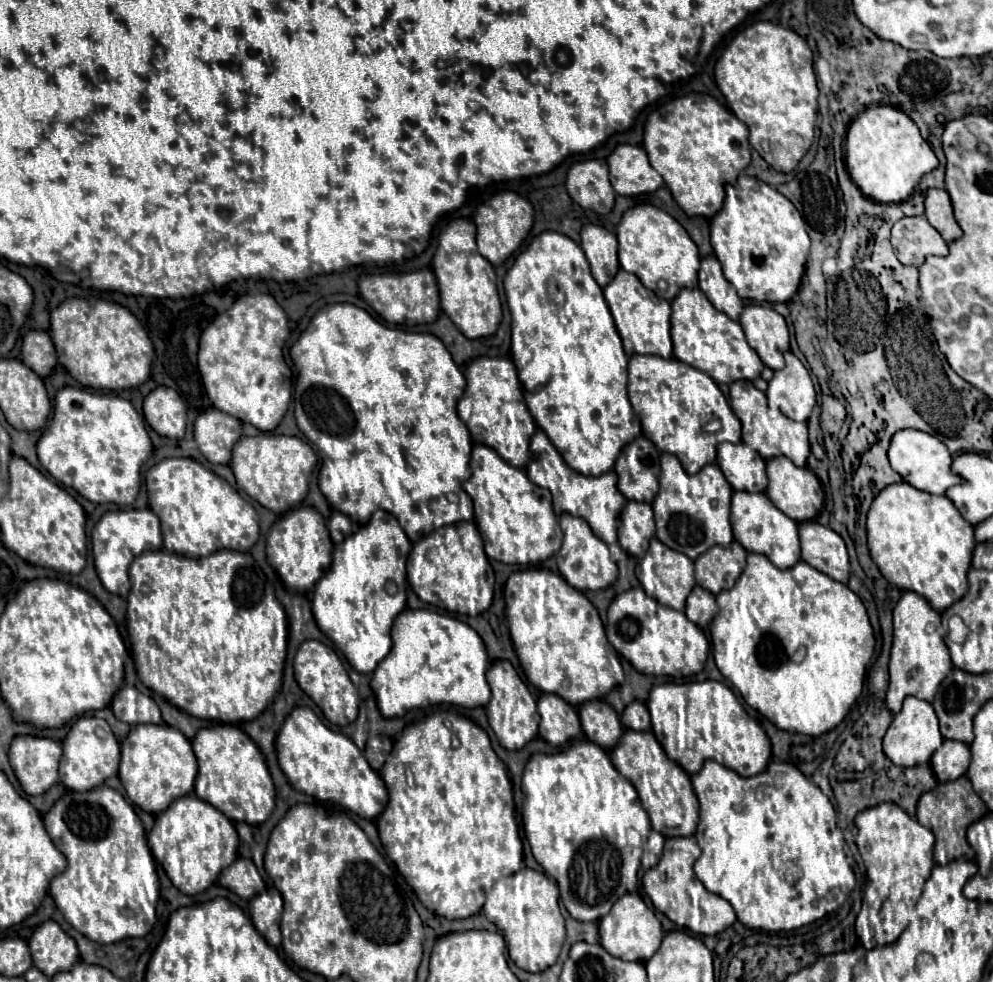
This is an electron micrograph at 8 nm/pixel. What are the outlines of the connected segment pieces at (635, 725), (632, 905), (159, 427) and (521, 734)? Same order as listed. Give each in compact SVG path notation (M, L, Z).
M633 701L633 703L623 711L621 723L625 725L625 729L633 729L633 731L651 731L651 715L649 715L645 703Z
M627 893L615 901L609 915L601 917L599 937L601 937L599 939L601 947L609 955L619 957L623 961L647 961L659 949L661 939L663 939L663 929L661 929L661 923L657 921L655 913L645 905L645 901L639 895Z
M153 389L143 401L143 415L151 429L161 437L183 439L187 425L187 409L173 389Z
M495 661L487 671L487 681L491 685L491 701L487 705L487 717L493 733L497 735L501 747L523 749L537 735L537 703L529 693L527 685L519 679L517 671L509 661Z

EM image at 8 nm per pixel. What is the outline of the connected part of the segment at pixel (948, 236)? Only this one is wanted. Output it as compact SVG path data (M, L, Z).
M929 189L925 199L925 217L941 233L941 237L951 243L963 235L961 227L953 217L953 205L945 189Z

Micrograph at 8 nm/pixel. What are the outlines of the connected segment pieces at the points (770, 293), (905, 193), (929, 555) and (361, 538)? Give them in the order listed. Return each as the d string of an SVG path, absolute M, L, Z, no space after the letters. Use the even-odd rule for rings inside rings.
M745 173L735 187L727 185L725 205L711 219L711 245L737 295L767 303L787 303L797 293L809 255L809 235L795 205L777 189Z
M873 105L865 109L849 127L847 139L845 139L845 165L853 179L853 183L865 193L869 199L877 203L901 203L905 201L913 189L919 185L921 177L925 173L931 173L939 163L927 141L921 137L919 127L899 109L889 105Z
M893 483L885 487L873 501L867 515L867 537L871 559L879 567L881 575L901 591L913 591L929 601L939 613L949 609L953 601L959 601L967 589L967 571L971 569L973 545L973 525L961 517L957 507L945 495L931 495L911 487L909 483Z
M377 511L365 527L335 545L331 569L315 585L313 617L317 627L359 673L373 673L391 649L393 619L405 609L405 563L409 551L411 541L397 519Z

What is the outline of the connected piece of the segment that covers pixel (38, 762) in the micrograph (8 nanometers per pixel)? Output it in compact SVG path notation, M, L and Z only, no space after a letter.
M15 737L9 749L9 761L15 777L27 795L41 795L57 781L61 743L45 737Z

